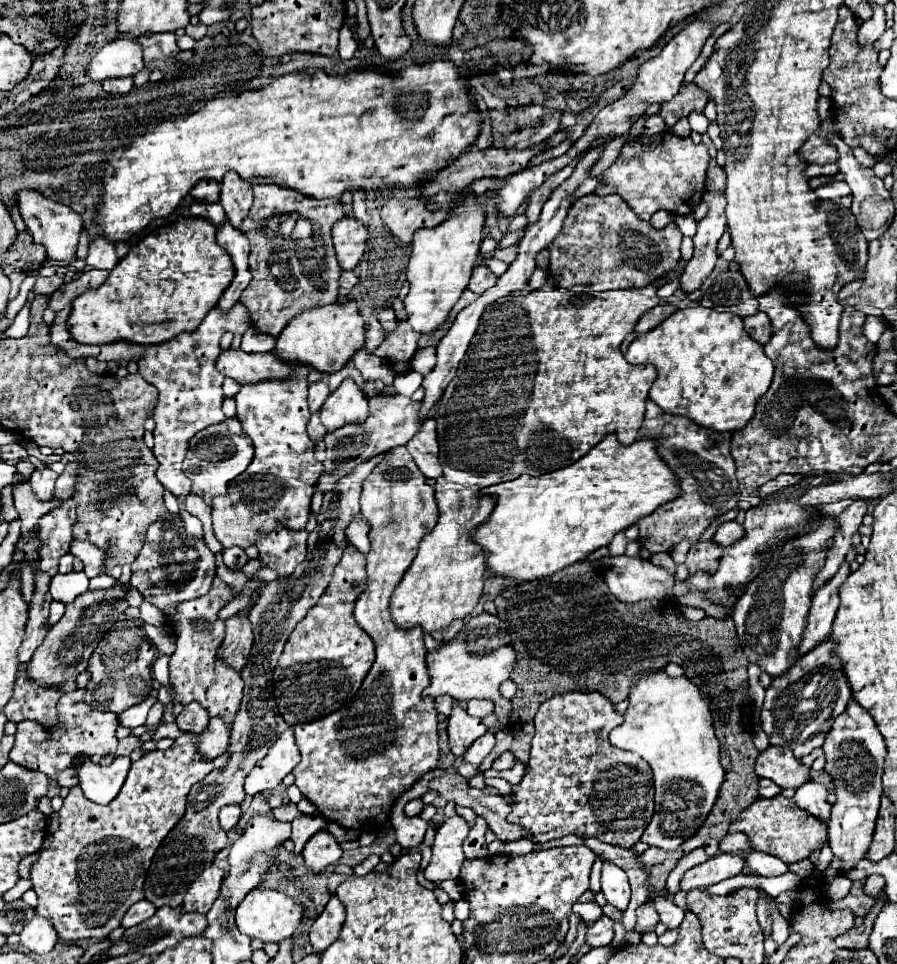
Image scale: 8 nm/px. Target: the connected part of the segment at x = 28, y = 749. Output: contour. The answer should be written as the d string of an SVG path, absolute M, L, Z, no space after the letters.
M84 690L66 692L58 702L60 724L44 728L38 722L20 722L16 732L16 744L10 750L10 760L28 770L44 772L48 778L56 778L58 772L70 768L80 756L114 756L118 738L118 716L112 712L96 712L82 702Z

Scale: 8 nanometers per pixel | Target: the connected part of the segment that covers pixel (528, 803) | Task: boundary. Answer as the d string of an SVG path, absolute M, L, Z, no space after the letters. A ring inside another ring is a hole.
M596 692L564 694L544 702L534 718L536 734L530 750L530 766L522 782L514 786L518 802L516 806L512 806L508 822L522 824L532 830L532 842L540 844L568 834L576 834L594 836L612 846L632 848L640 840L654 814L654 780L650 766L626 766L630 764L630 754L620 748L614 748L608 742L608 732L620 722L622 716L616 714L614 704Z

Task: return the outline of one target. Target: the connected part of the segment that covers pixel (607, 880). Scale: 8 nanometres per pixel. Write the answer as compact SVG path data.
M604 862L602 866L602 892L614 908L624 912L630 902L630 886L628 876L618 866L612 866L610 862Z

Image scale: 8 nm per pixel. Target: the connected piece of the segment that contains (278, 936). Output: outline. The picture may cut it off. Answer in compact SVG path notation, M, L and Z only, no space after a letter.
M254 888L244 902L236 910L236 924L238 930L250 938L260 938L262 942L282 942L294 934L298 924L304 918L304 906L298 904L294 898L268 888Z

